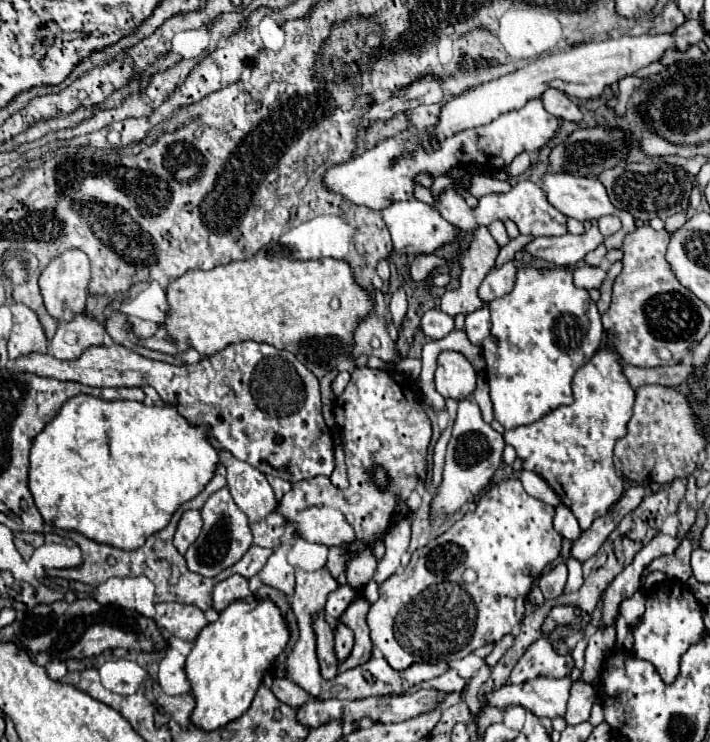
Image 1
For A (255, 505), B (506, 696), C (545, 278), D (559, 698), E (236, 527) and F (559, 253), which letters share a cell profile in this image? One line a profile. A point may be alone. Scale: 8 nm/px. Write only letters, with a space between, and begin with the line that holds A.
A
B D
C
E
F

